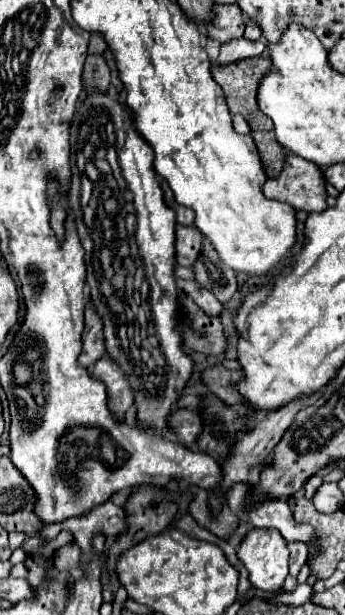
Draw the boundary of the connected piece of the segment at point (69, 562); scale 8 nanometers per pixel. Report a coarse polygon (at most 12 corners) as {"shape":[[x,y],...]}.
{"shape":[[75,543],[59,549],[55,567],[71,571],[79,567],[81,549]]}

